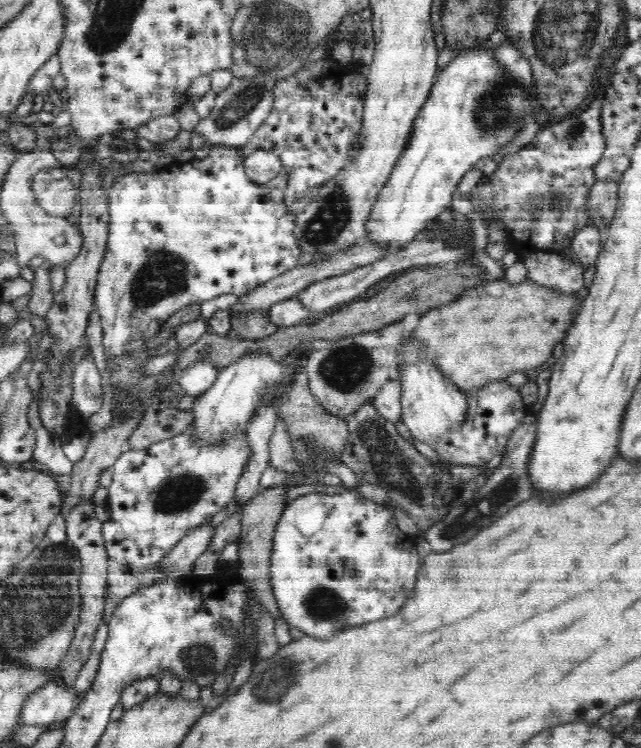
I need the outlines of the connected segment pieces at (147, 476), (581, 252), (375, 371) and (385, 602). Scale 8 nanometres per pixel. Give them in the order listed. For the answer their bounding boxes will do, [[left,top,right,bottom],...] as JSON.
[[102,424,252,574],[571,225,603,273],[304,319,418,421],[270,490,422,639]]

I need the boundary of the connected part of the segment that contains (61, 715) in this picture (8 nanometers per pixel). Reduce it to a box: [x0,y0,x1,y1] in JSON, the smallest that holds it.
[20,684,85,725]

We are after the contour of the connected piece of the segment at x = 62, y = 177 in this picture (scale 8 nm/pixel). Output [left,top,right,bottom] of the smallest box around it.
[33,167,76,217]

